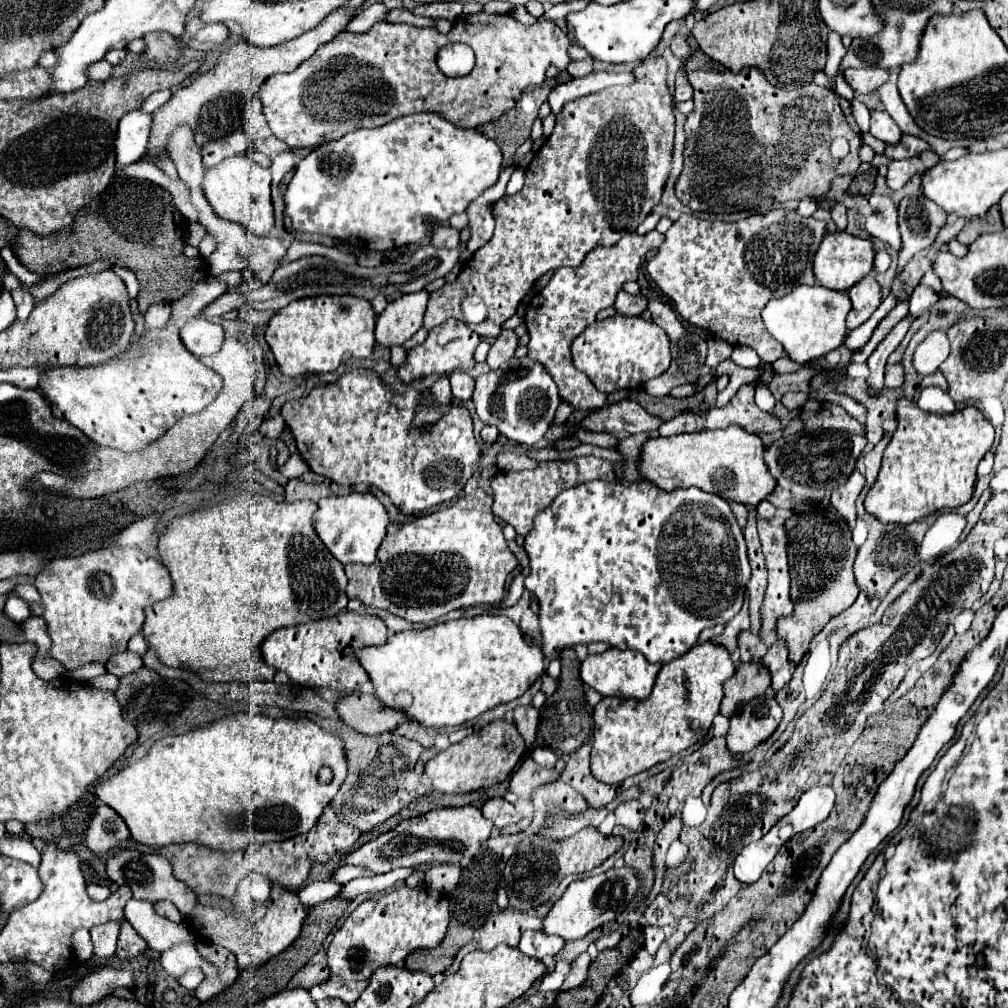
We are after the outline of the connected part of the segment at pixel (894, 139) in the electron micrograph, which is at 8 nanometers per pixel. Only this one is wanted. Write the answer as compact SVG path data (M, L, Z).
M873 111L871 113L871 135L885 145L897 145L901 139L899 127L893 123L893 119L885 111Z

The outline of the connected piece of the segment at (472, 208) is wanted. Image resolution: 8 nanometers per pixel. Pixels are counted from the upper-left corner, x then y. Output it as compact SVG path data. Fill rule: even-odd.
M529 151L527 155L523 155L515 165L511 167L503 167L499 181L489 187L483 195L479 195L469 207L467 207L467 215L469 215L469 229L471 229L471 237L467 241L467 249L471 253L475 253L479 247L483 247L491 235L493 235L493 215L491 215L491 203L501 199L505 195L505 187L509 177L513 175L515 169L525 169L533 159L533 151Z

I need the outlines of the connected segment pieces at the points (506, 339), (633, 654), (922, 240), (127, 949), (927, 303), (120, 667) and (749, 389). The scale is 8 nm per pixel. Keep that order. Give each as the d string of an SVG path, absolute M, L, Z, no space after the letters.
M501 331L501 335L491 345L491 351L487 355L487 365L491 369L501 367L503 363L507 363L507 359L515 355L515 349L517 349L517 335L513 331Z
M607 649L605 653L599 655L587 655L587 659L581 665L581 679L585 685L601 693L603 697L625 697L625 699L645 699L651 695L655 677L659 673L661 665L657 663L647 663L639 651L619 651L619 649Z
M923 195L919 197L905 197L899 207L899 229L901 229L901 255L899 255L899 271L907 265L907 261L919 253L921 249L929 247L937 233L939 233L939 221L937 221L937 205L927 203Z
M123 921L121 923L121 931L119 931L119 941L117 941L117 957L119 959L129 959L135 955L141 955L147 949L147 943L141 935L137 935L137 931Z
M917 285L915 291L911 293L911 299L909 299L909 313L905 315L905 319L901 321L901 325L907 329L917 319L917 315L921 315L923 311L927 311L937 301L939 301L939 293L935 293L931 287Z
M123 651L123 653L111 655L109 661L105 663L107 671L113 673L113 675L117 675L117 677L129 675L129 673L137 671L141 665L143 665L141 655L137 655L137 653L133 653L133 651Z
M751 383L743 385L743 387L737 391L737 395L735 395L725 407L721 407L721 409L711 407L711 409L705 413L705 417L703 417L703 429L725 429L725 427L729 427L729 425L741 425L747 433L769 433L771 427L773 427L773 423L777 423L777 421L775 421L775 417L773 417L771 413L765 413L765 411L761 411L761 409L757 407L753 395L755 395L755 387L753 387Z

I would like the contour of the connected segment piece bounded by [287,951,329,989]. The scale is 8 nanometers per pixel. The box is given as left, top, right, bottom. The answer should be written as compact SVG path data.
M319 951L301 971L295 973L295 977L289 981L289 989L295 987L303 987L303 989L311 989L313 985L325 983L329 979L329 967L327 967L327 955L325 951Z

